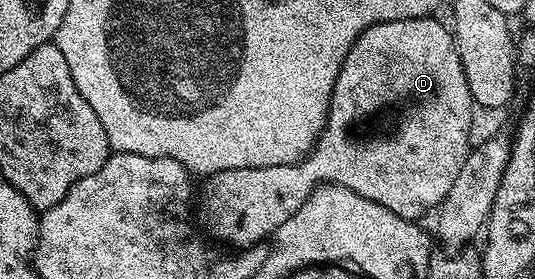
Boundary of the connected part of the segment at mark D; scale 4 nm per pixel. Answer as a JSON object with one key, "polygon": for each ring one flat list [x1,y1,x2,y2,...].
{"polygon":[[429,17,382,21,370,25,370,29,358,36,350,53,346,53,342,69,332,86,324,131,312,152,299,163,211,172,205,178,208,180,204,183,204,192,198,195,198,215,204,218,205,228,212,227,211,238,232,249,263,244,263,239,271,240,276,230,302,209,312,192,326,183,348,187,390,209,390,213,398,213,403,219,420,221,427,211,435,212,446,193,450,193,450,185,454,185,458,172,462,170,462,161,468,156,473,142,474,112,470,85,466,81,453,32,438,20]]}

